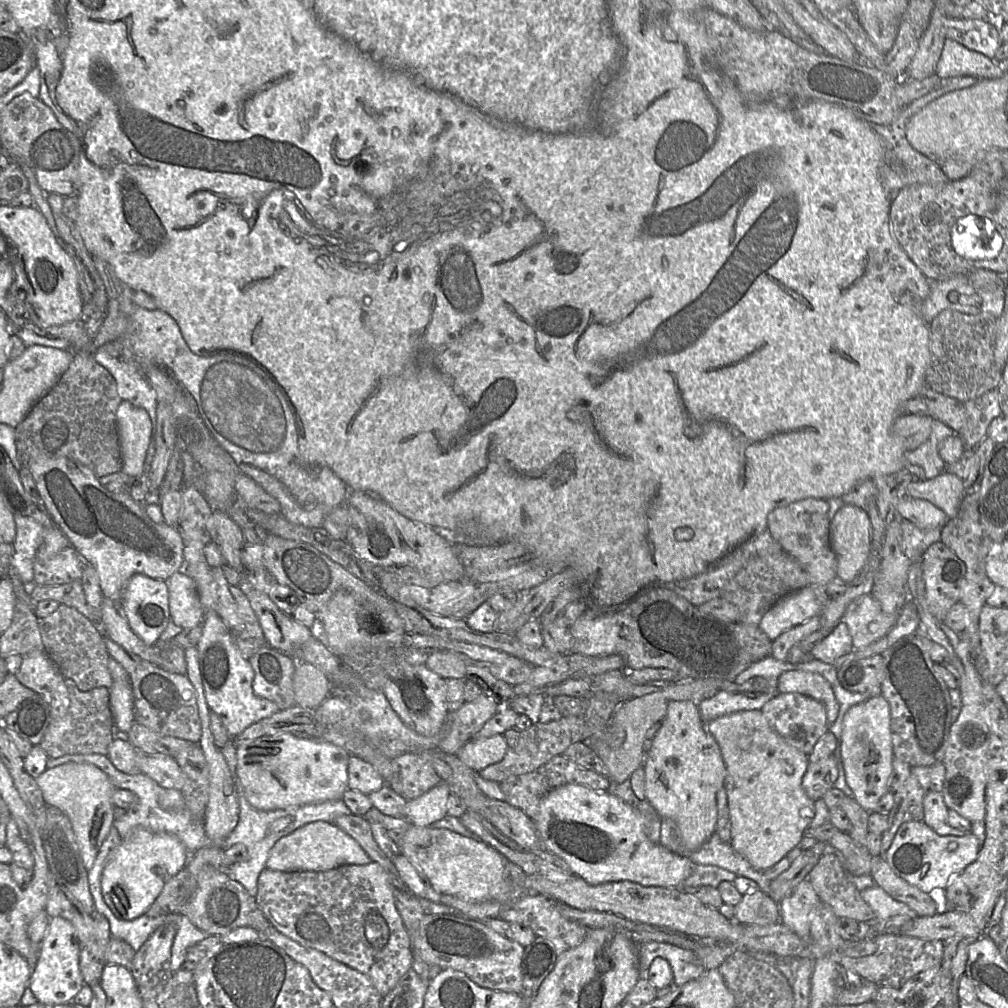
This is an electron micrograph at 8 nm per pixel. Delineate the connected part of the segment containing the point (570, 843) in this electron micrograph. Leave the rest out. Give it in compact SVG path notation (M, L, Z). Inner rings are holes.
M578 784L555 788L542 799L533 822L542 848L564 860L572 874L592 885L629 881L642 886L677 888L690 876L695 865L689 854L652 842L646 834L641 814L608 791L599 792Z

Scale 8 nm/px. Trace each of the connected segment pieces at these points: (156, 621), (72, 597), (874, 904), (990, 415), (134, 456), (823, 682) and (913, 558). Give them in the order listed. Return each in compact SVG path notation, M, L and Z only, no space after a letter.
M136 574L129 580L123 592L122 606L131 630L149 646L158 643L162 633L172 621L167 582L144 574Z
M74 580L58 586L32 584L29 596L35 603L42 600L55 600L60 604L75 608L94 623L100 621L100 613L86 601L82 580Z
M873 887L860 891L862 899L874 910L876 920L872 924L887 921L895 916L917 916L911 908L903 902L893 899L881 887Z
M992 389L963 404L967 421L956 435L961 437L965 448L976 448L987 436L991 421L1001 412L999 392L997 389Z
M122 401L116 413L122 472L140 478L151 441L152 423L148 412L128 401Z
M805 671L784 672L777 678L779 694L797 692L819 701L825 708L830 728L839 712L839 704L830 683L821 675Z
M907 519L901 520L903 551L912 563L922 560L926 550L940 541L941 529L920 529Z

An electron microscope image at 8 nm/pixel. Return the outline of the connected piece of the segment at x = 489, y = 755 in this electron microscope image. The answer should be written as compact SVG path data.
M503 734L487 738L473 737L457 752L461 761L472 770L479 772L489 765L501 761L507 751Z

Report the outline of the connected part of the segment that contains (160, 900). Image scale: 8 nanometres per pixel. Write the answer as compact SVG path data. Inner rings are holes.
M187 865L173 876L164 886L160 895L153 902L147 916L160 916L168 914L181 914L186 916L191 923L210 936L223 936L240 927L250 927L255 929L261 937L271 940L267 935L268 922L259 911L255 897L248 894L245 888L231 878L230 873L223 869L216 869L211 866L204 866L198 874L197 881L192 873L187 869Z

